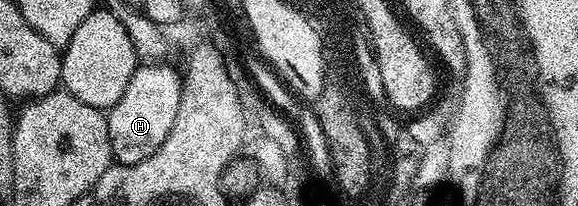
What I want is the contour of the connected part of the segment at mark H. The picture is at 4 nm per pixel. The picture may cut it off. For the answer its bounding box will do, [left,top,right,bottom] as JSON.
[106,64,183,165]

